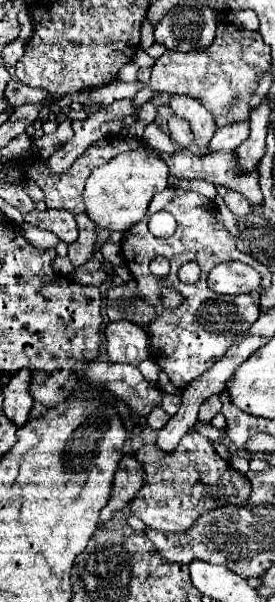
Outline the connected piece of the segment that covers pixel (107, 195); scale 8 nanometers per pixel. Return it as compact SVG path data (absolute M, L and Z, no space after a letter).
M156 149L120 153L106 165L96 167L88 177L84 189L86 215L104 229L126 231L146 215L152 197L168 187L168 175L170 169L166 167L166 161L158 155Z

